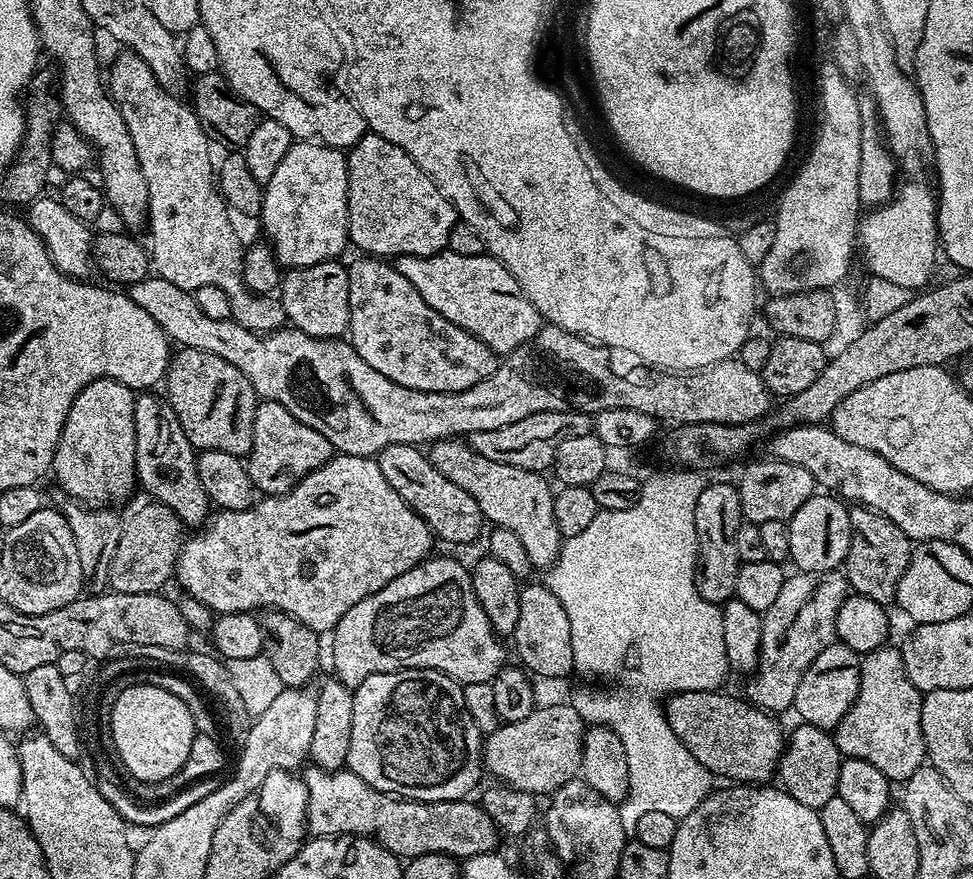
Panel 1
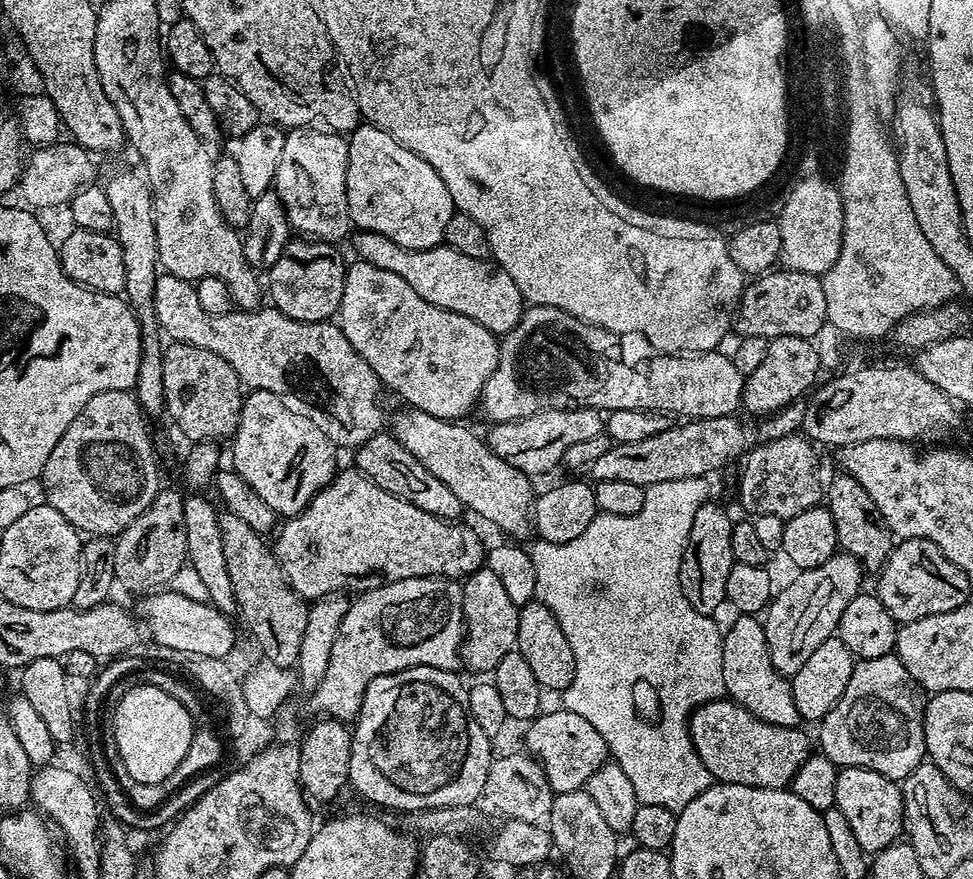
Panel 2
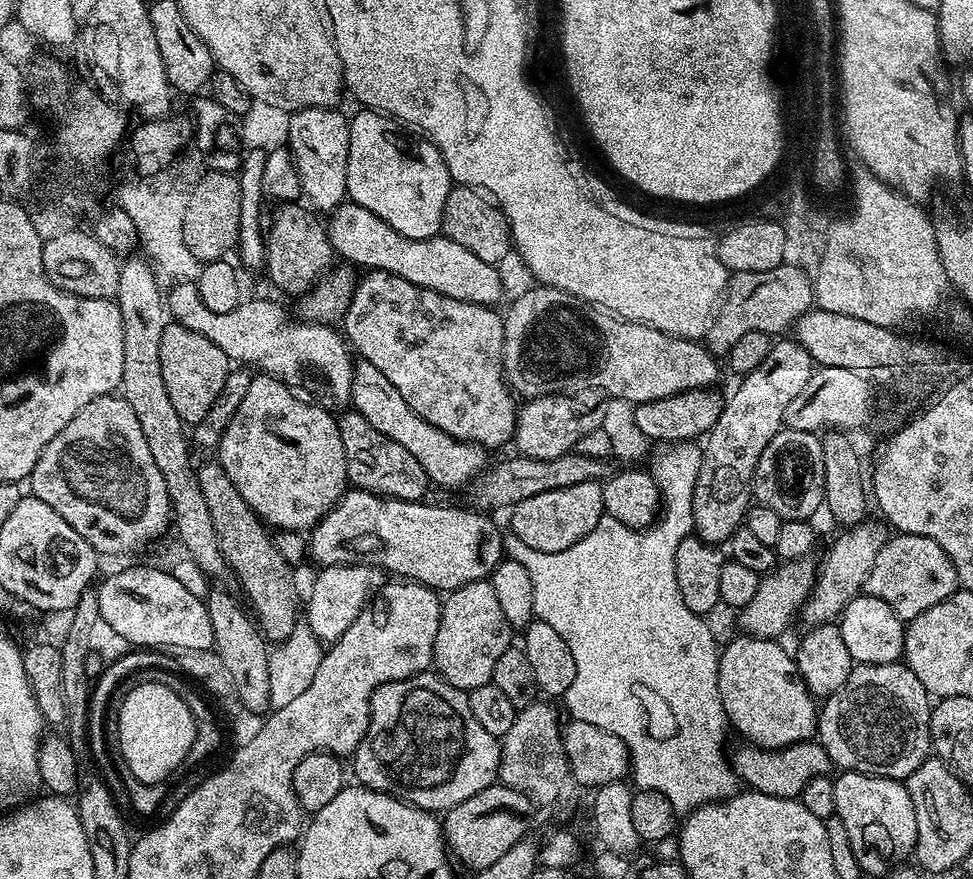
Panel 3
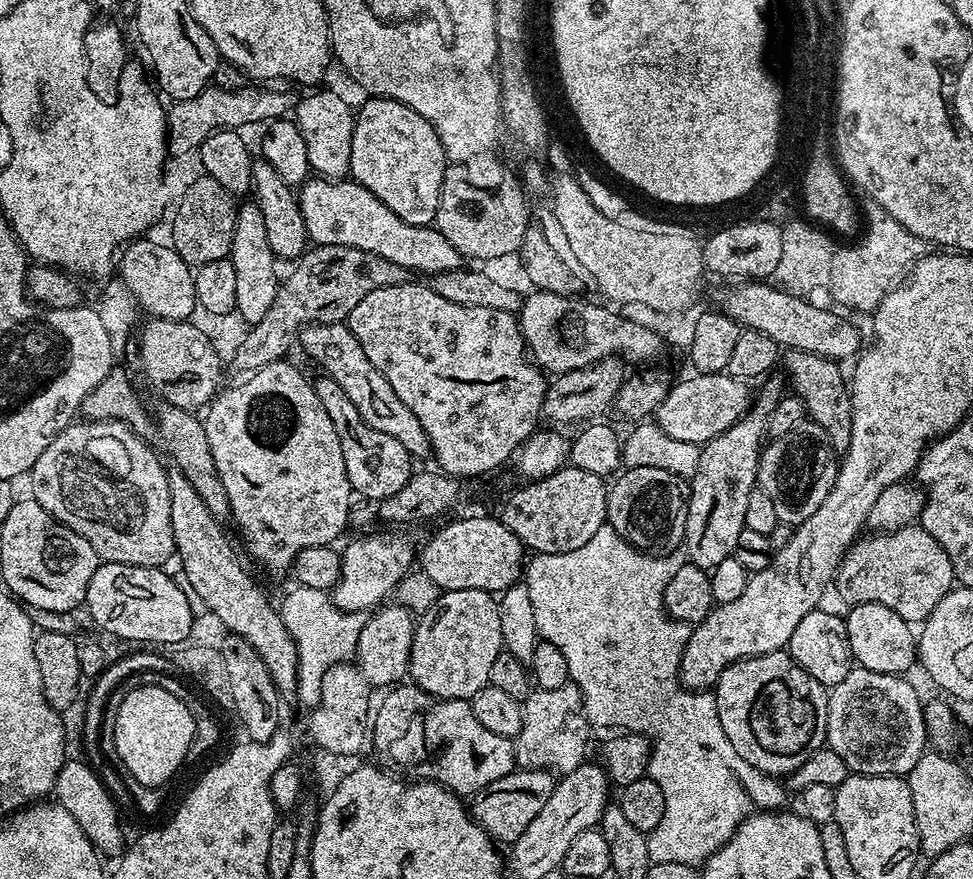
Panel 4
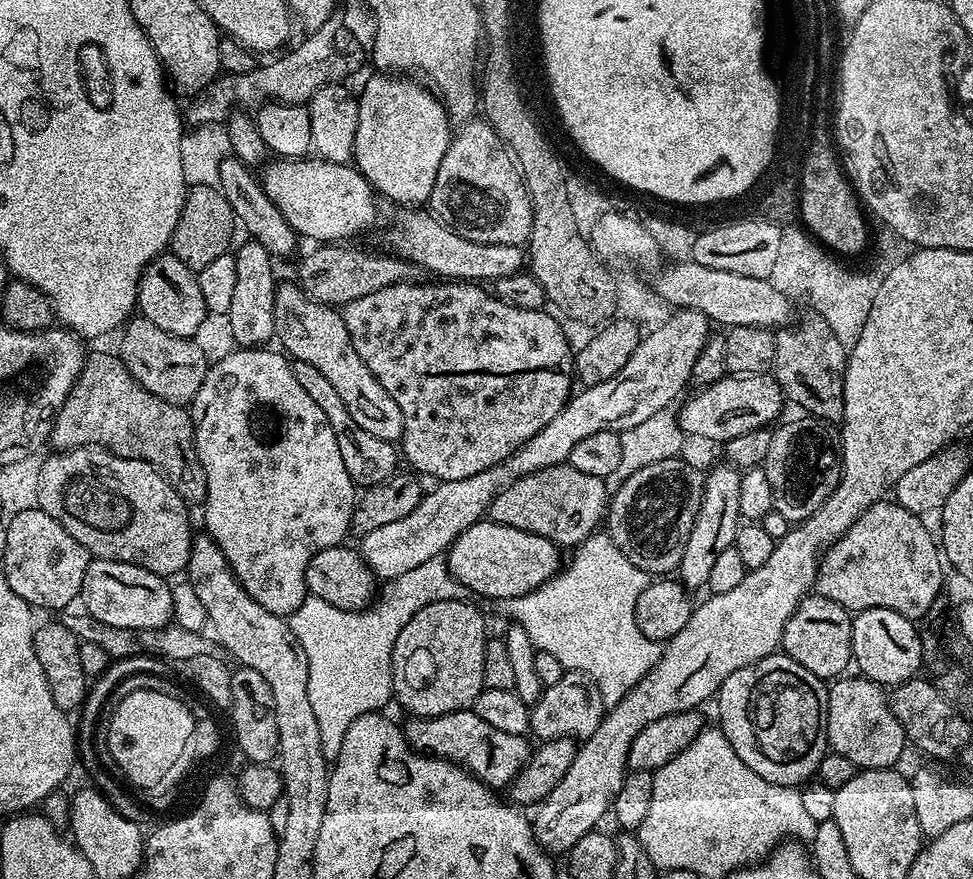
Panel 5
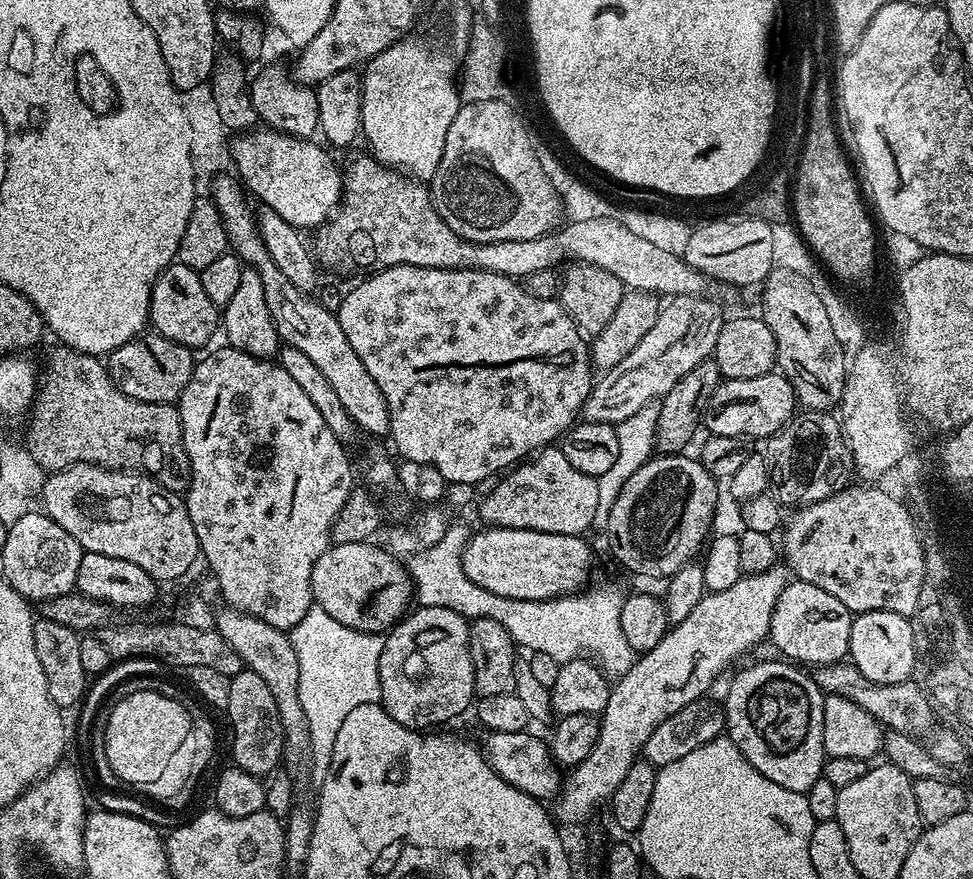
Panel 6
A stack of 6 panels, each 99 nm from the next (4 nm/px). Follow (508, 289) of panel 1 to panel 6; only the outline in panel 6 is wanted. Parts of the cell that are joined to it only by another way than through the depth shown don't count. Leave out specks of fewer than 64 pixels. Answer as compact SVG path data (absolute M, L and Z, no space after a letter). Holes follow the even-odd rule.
M269 127L263 131L253 131L241 135L244 136L241 140L231 141L235 175L255 199L256 196L260 199L263 207L274 210L274 214L286 218L286 222L301 230L319 228L341 203L344 191L341 165L336 165L332 161L333 153L327 147L319 148L315 139L285 136Z

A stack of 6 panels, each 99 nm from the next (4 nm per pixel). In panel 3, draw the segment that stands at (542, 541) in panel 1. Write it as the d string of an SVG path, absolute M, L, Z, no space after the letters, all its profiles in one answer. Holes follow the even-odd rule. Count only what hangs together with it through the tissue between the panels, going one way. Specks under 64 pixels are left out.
M360 360L352 370L352 398L351 407L374 426L374 430L382 430L386 438L398 442L414 454L418 466L426 470L429 481L433 485L441 484L444 488L460 488L471 485L485 471L484 464L485 449L479 444L468 444L464 440L456 440L450 434L438 430L438 426L430 426L410 406L406 406L406 398L398 394L394 386L390 386L390 378L378 370L378 366L370 366L370 362Z

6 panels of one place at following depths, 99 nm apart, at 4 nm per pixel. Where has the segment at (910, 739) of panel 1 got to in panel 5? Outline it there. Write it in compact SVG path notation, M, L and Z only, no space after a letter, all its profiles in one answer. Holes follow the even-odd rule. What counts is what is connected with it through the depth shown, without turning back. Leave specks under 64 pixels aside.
M840 678L828 688L828 742L831 751L850 758L857 769L891 769L899 765L900 755L904 752L906 737L898 718L892 712L892 705L885 689L873 680Z

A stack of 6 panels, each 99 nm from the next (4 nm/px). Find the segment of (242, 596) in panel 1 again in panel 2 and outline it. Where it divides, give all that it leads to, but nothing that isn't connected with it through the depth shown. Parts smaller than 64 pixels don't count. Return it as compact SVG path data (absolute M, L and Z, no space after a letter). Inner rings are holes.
M355 470L343 472L333 476L297 516L287 517L274 536L274 551L288 585L305 601L315 602L324 596L343 593L343 588L349 588L352 594L369 592L379 584L398 582L402 578L467 578L485 567L486 544L470 525L426 514L426 510L418 510L418 506L382 490L366 474Z

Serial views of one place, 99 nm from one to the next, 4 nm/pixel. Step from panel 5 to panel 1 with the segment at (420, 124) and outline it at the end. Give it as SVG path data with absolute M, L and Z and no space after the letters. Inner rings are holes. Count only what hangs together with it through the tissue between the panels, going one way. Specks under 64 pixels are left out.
M368 132L347 153L347 158L348 238L361 248L361 253L395 258L433 256L447 249L450 230L458 223L456 207L406 150L386 142L376 132Z

